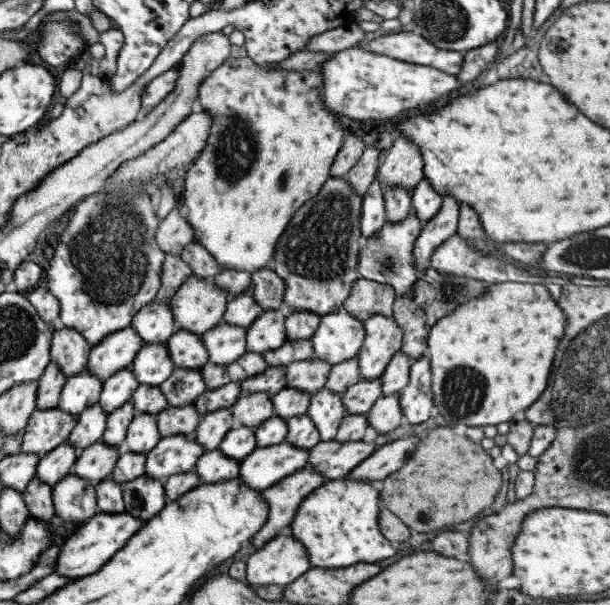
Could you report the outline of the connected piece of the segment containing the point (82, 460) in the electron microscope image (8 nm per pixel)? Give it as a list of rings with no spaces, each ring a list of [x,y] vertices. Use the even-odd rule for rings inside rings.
[[[98,440],[77,453],[71,472],[91,484],[99,483],[112,472],[118,457],[118,448],[106,446]]]

